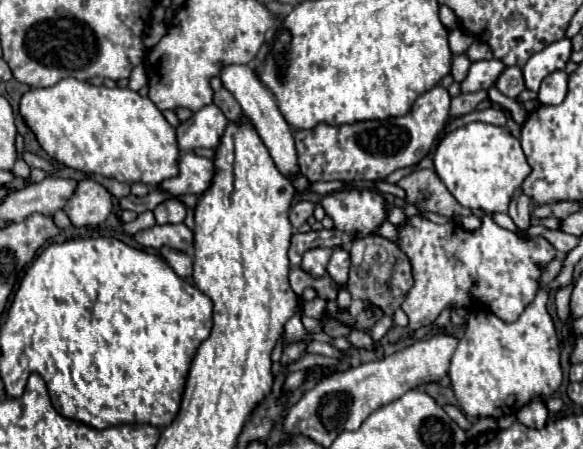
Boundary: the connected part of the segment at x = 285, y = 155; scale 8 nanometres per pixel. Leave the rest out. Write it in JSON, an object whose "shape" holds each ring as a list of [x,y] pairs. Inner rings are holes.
{"shape":[[[222,66],[220,68],[220,80],[224,84],[226,90],[230,90],[234,94],[234,98],[240,102],[244,114],[252,120],[254,128],[258,130],[260,138],[264,140],[264,144],[270,150],[270,156],[276,164],[276,168],[288,176],[290,180],[300,176],[300,166],[296,162],[296,148],[294,148],[294,138],[292,138],[292,130],[288,126],[288,122],[284,120],[284,116],[280,114],[280,108],[276,106],[276,98],[272,98],[272,92],[260,82],[260,78],[256,76],[256,72],[250,66]]]}

